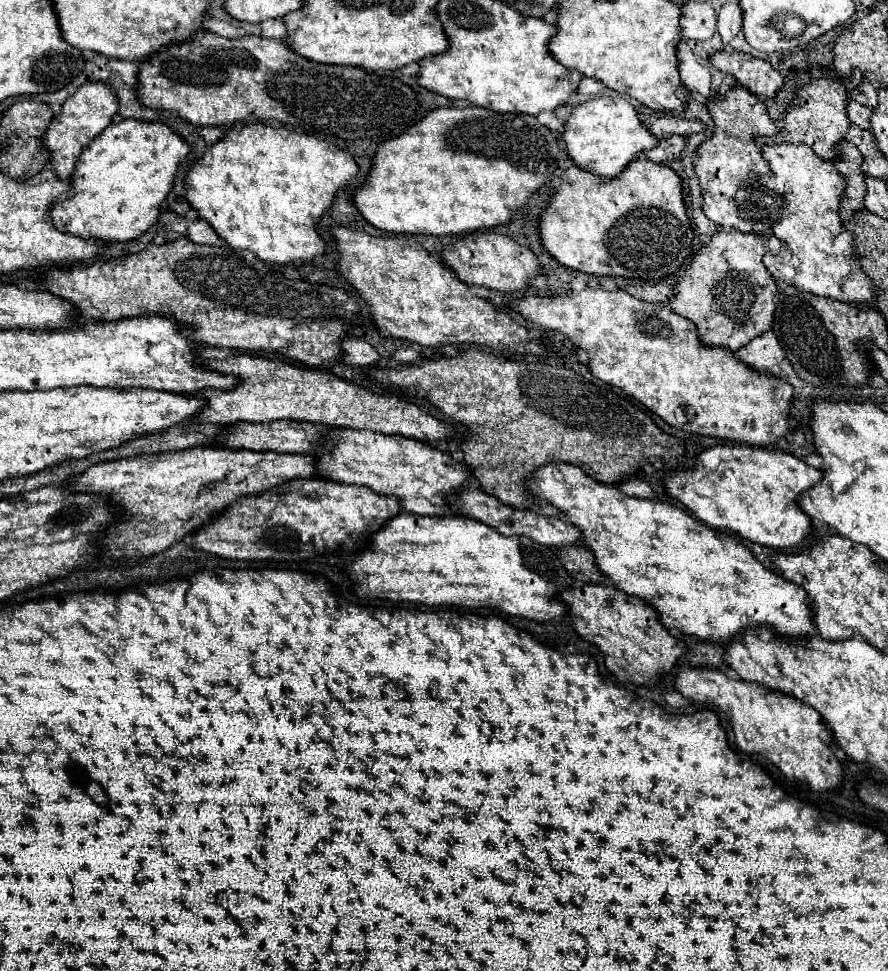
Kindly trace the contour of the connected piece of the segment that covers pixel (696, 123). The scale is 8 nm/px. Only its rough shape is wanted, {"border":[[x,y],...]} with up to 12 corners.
{"border":[[656,118],[648,130],[658,138],[706,130],[700,120]]}

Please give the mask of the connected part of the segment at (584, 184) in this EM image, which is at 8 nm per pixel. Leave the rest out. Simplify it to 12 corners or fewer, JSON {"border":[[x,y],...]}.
{"border":[[572,166],[542,214],[564,266],[678,284],[696,252],[682,178]]}

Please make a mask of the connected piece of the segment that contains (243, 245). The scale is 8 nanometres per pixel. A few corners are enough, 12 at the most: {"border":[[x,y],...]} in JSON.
{"border":[[246,124],[186,198],[234,250],[288,266],[358,174],[348,150]]}

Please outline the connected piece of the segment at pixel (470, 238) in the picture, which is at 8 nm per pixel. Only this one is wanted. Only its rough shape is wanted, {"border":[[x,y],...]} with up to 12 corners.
{"border":[[474,232],[444,262],[470,286],[524,292],[542,276],[510,236]]}

